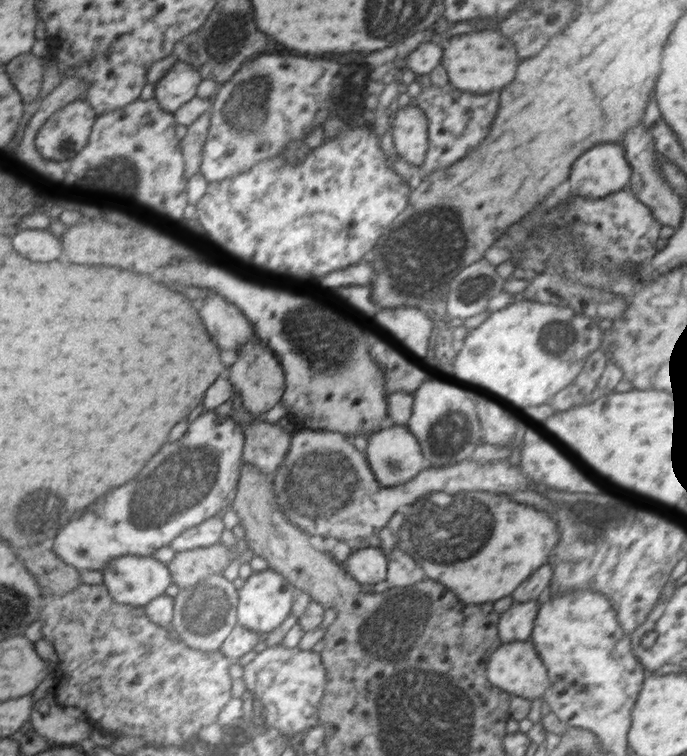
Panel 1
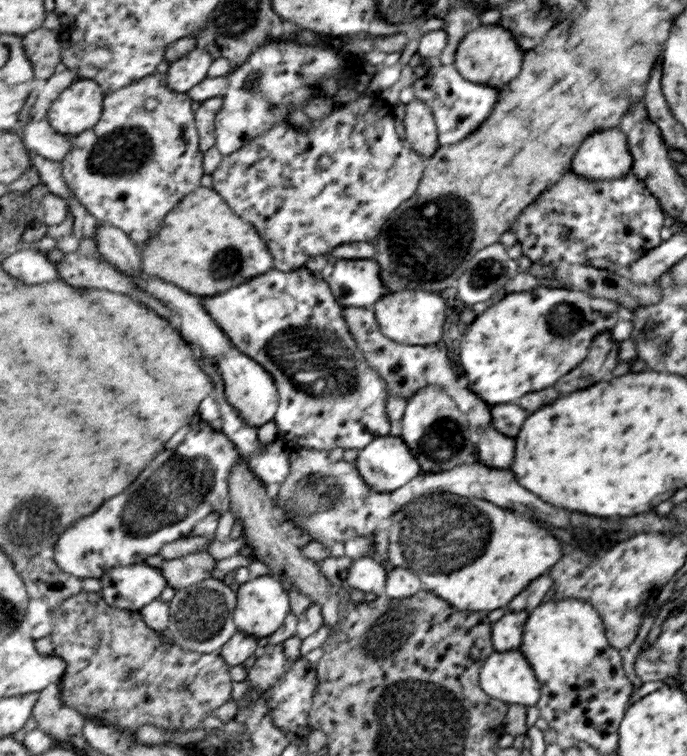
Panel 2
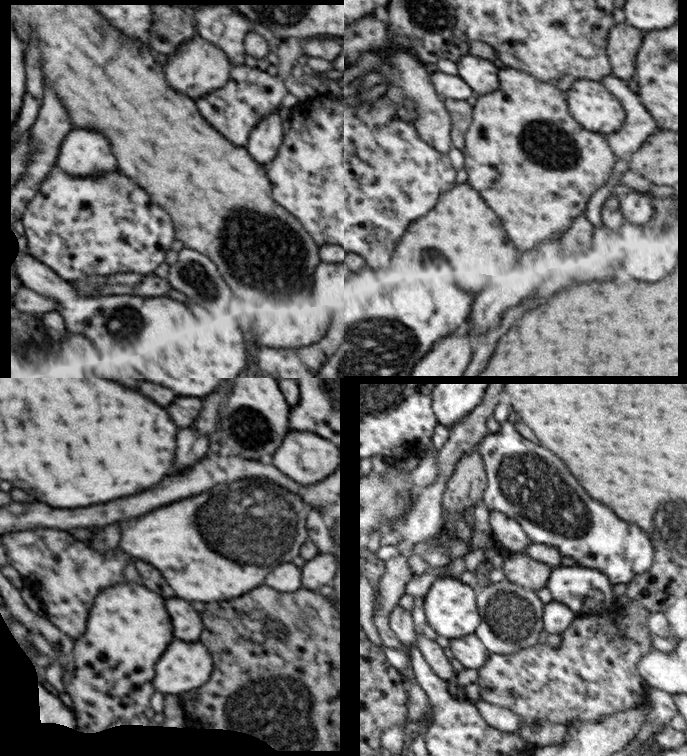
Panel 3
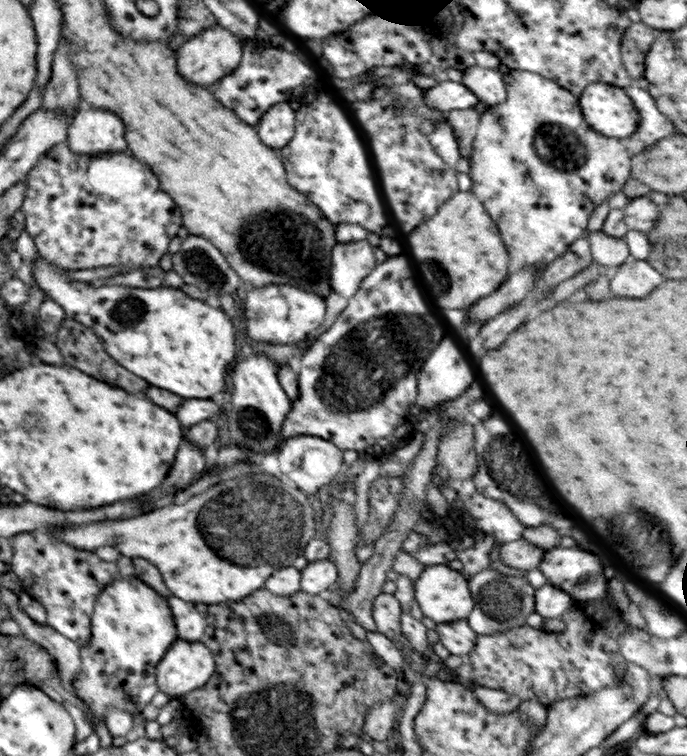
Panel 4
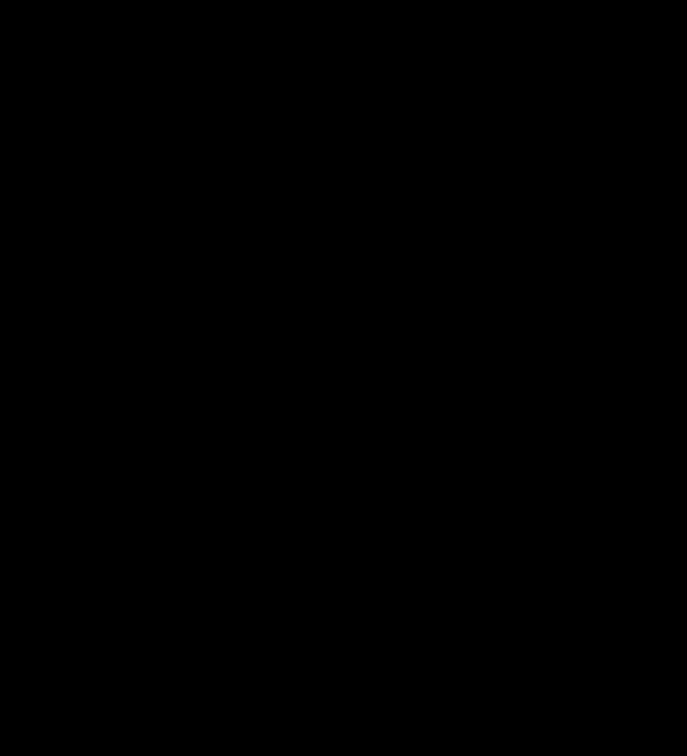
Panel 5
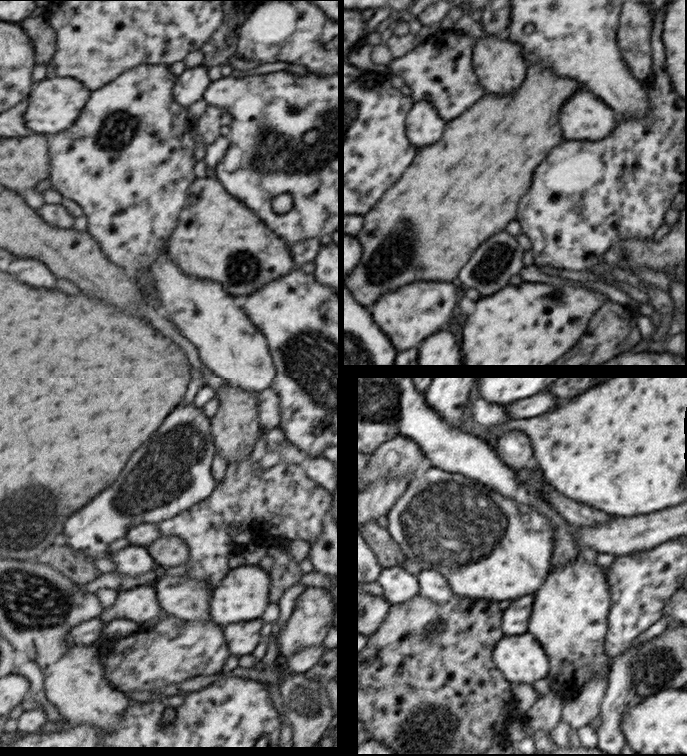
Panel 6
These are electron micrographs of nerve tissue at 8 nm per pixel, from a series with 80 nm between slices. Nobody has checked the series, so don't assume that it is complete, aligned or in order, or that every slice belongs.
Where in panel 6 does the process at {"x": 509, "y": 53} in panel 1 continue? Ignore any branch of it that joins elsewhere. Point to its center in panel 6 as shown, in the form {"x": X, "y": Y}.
{"x": 500, "y": 65}

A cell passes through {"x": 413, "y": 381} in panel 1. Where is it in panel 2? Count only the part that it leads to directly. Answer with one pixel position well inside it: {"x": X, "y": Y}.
{"x": 405, "y": 369}

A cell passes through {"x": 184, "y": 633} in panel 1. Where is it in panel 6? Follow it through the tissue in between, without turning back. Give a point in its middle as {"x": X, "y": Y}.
{"x": 189, "y": 600}

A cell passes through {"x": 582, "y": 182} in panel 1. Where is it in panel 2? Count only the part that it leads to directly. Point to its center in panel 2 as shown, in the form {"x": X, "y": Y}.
{"x": 606, "y": 155}

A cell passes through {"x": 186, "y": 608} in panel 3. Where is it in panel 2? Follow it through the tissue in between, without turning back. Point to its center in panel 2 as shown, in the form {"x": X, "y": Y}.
{"x": 506, "y": 633}

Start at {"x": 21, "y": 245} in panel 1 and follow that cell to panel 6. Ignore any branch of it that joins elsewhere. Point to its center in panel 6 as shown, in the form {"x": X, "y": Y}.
{"x": 34, "y": 272}

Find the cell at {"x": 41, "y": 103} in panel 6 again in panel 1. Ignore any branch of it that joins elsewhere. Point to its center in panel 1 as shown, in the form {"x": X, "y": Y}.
{"x": 65, "y": 133}

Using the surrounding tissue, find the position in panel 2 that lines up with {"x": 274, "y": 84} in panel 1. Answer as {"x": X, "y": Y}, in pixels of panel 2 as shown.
{"x": 283, "y": 67}

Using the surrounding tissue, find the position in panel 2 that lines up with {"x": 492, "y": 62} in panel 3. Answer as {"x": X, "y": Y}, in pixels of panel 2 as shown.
{"x": 175, "y": 62}

